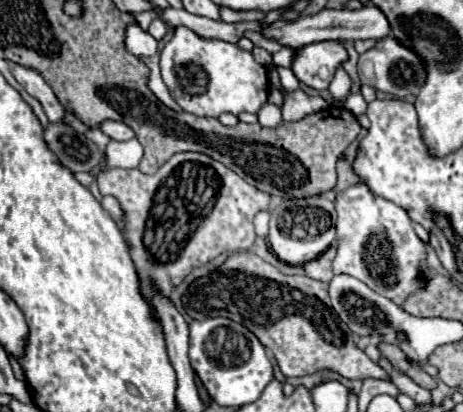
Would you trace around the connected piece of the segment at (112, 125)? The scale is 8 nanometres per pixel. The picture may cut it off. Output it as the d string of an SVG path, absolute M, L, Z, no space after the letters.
M103 121L99 125L99 129L105 135L109 135L111 139L115 139L115 141L127 141L127 139L133 139L135 137L133 129L129 125L125 125L125 123L121 123L121 121Z

